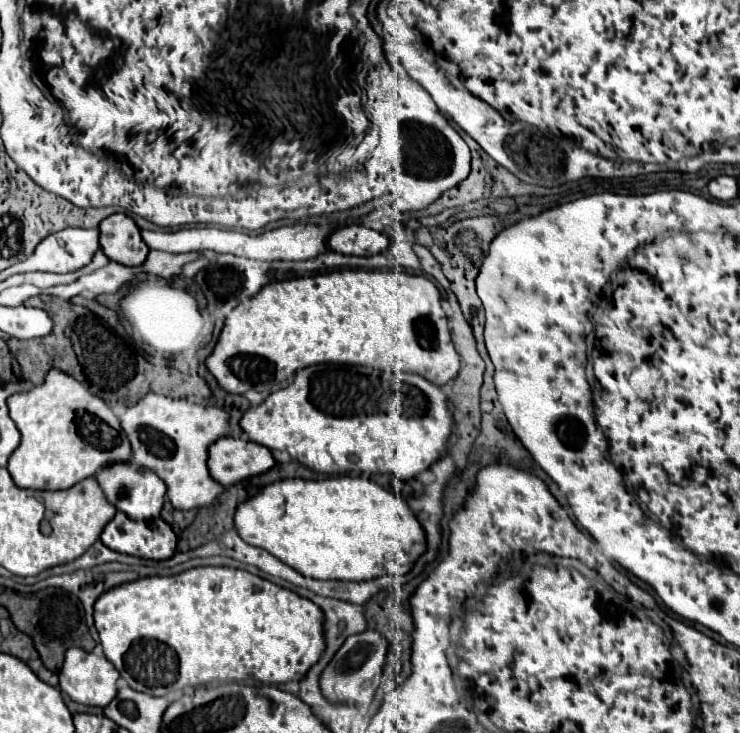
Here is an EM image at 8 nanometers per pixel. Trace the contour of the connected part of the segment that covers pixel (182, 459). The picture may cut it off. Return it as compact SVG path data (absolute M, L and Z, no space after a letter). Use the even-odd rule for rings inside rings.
M148 393L138 405L128 407L120 415L122 429L132 443L132 463L136 467L154 471L166 483L166 497L178 511L190 511L200 507L214 507L218 497L226 491L216 483L208 471L208 447L226 435L230 435L230 415L212 405L196 405L188 401L176 401L164 395Z

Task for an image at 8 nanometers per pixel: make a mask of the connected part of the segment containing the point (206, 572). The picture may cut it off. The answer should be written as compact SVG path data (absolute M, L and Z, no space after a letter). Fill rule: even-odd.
M196 567L196 569L188 569L188 571L184 571L180 575L172 575L172 577L144 577L144 579L126 583L126 585L118 585L116 589L110 589L98 597L98 601L94 605L94 621L96 621L96 629L100 635L100 643L104 647L104 655L120 671L120 677L134 691L154 695L154 697L166 697L172 693L180 693L184 687L200 687L200 685L206 685L212 681L232 683L232 681L256 679L260 683L270 683L270 685L302 681L306 677L306 671L312 669L314 663L318 663L318 659L326 647L324 645L324 613L320 611L320 607L316 607L316 603L300 597L298 593L294 593L290 589L282 589L272 581L266 581L248 571L240 571L240 569L232 569L232 567Z

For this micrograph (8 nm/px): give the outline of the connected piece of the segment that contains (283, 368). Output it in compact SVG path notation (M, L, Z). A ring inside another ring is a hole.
M342 269L342 271L332 271L332 273L324 273L324 275L314 275L314 277L300 277L300 279L290 279L290 281L280 281L280 283L270 283L266 285L260 295L254 295L252 299L242 301L228 317L224 323L224 329L220 333L218 345L214 349L214 353L206 359L206 367L210 369L210 373L218 379L220 387L226 389L228 393L246 393L250 389L254 391L274 391L276 385L288 381L298 369L304 369L312 363L332 363L337 365L361 365L370 367L370 369L378 369L386 375L391 375L391 369L394 373L416 373L416 375L424 375L424 379L428 379L434 385L444 385L450 379L454 379L458 375L458 367L460 367L460 359L458 353L452 345L450 339L450 329L448 329L448 319L442 311L440 305L442 297L438 287L426 279L424 275L408 275L404 271L398 269L382 269L382 271L366 271L366 269Z

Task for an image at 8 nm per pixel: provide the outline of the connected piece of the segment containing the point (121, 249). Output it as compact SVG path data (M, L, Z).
M116 213L100 221L100 249L108 255L110 261L116 261L126 267L138 267L148 255L148 247L142 243L140 229L136 223L124 215Z

